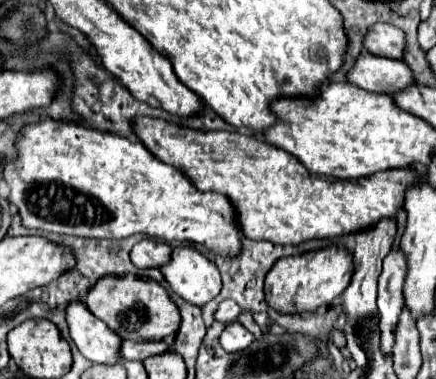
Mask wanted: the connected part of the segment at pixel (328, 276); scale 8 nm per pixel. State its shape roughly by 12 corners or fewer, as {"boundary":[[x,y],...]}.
{"boundary":[[327,247],[279,259],[265,301],[279,313],[331,305],[353,275]]}

